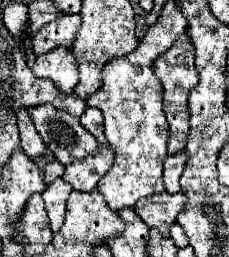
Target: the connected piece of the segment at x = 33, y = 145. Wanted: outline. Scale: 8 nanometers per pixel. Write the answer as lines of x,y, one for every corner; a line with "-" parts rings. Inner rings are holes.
27,107
19,109
17,125
19,125
19,133
21,133
21,147
23,147
23,151
33,161
37,161
45,153
45,143
41,141
39,133
37,133
37,129
33,125
33,119
29,117
29,109

